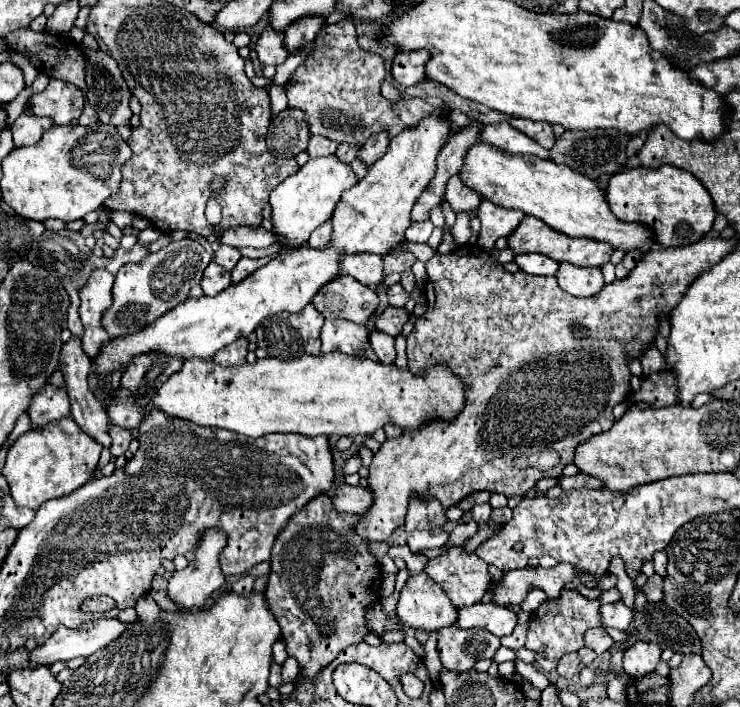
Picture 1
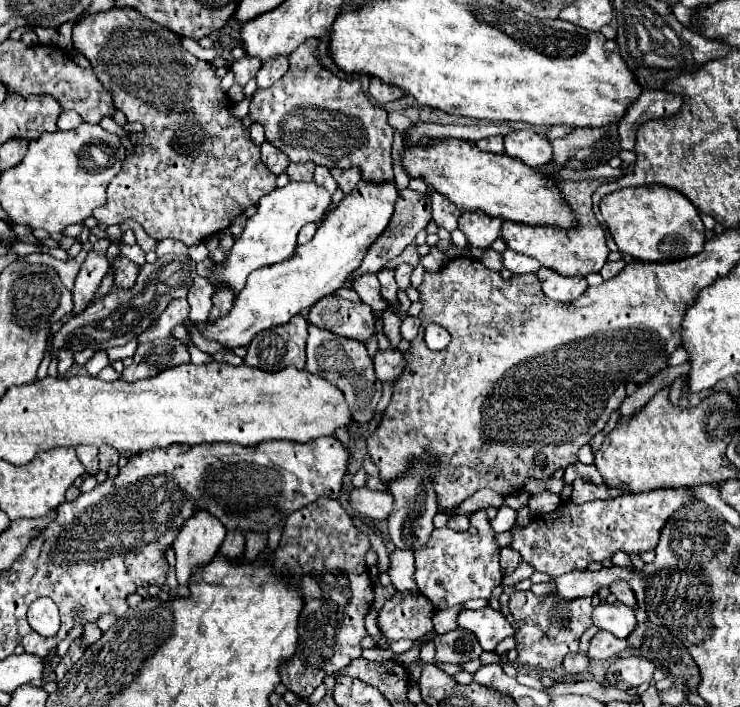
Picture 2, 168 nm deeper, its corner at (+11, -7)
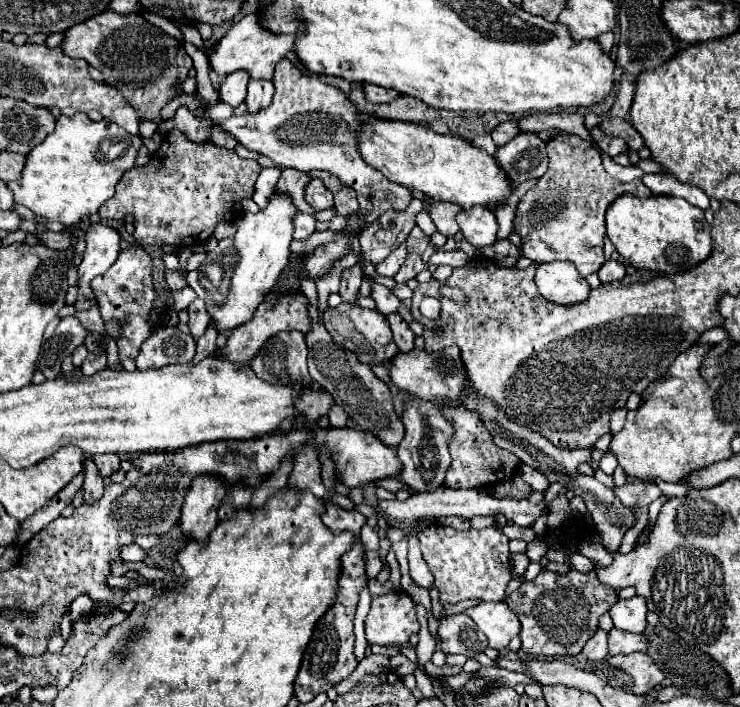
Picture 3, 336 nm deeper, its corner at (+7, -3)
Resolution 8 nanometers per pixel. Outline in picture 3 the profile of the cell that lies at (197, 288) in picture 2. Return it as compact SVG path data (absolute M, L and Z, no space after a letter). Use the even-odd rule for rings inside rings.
M194 299L190 305L188 305L188 329L190 329L190 335L194 339L202 337L204 331L208 329L210 325L210 319L208 319L208 313L206 313L206 307L204 307L204 301L200 299Z

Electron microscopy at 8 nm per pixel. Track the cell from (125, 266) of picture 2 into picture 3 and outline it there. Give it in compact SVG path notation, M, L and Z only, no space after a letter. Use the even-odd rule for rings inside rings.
M142 247L124 249L120 251L116 263L104 275L92 279L90 287L98 301L106 331L118 345L118 361L124 361L126 357L136 357L144 339L148 339L148 335L152 335L154 331L154 327L150 327L150 311L158 303L158 295L152 285L152 257Z

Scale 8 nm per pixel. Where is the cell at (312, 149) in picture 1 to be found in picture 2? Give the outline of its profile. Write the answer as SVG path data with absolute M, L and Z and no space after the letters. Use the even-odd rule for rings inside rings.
M306 161L306 163L290 163L288 169L286 169L286 173L290 175L292 181L308 181L314 175L314 167L316 165L312 161Z

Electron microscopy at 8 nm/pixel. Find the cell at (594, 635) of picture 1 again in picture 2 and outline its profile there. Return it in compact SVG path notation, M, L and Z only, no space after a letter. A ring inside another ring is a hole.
M598 631L590 641L588 657L590 659L610 659L610 657L616 657L622 649L626 649L624 639L616 639L608 631Z

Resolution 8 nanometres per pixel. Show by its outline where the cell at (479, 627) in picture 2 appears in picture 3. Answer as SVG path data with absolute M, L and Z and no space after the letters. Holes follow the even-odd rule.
M478 603L476 607L466 609L468 617L484 631L488 637L488 647L502 651L508 647L510 639L520 633L520 621L508 605L502 603Z

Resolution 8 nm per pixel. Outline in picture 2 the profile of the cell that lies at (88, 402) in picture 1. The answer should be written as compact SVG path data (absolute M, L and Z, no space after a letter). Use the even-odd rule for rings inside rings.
M78 445L76 455L82 461L82 465L86 467L88 475L96 475L96 471L98 471L98 447L96 445Z

